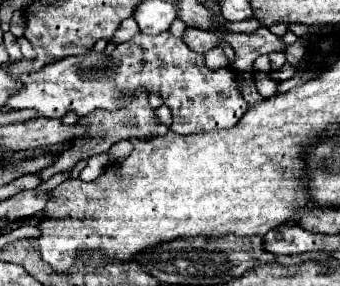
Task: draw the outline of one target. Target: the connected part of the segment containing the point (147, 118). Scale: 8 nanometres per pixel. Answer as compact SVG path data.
M137 92L137 98L133 98L133 102L129 106L125 106L125 110L117 110L117 112L105 112L105 110L95 110L93 114L87 114L83 116L81 120L87 120L87 124L91 126L89 128L89 140L75 140L73 146L69 150L65 150L63 154L57 156L57 160L53 162L53 166L47 166L47 170L43 172L35 172L35 176L39 176L41 182L47 182L53 174L59 174L59 172L67 172L67 170L73 170L77 162L81 160L87 160L89 156L93 154L101 154L101 152L107 152L115 142L123 140L123 138L139 138L139 140L151 140L151 138L157 138L157 136L163 136L167 134L167 126L165 124L159 124L157 122L157 116L155 112L149 108L147 104L147 94L145 92Z

